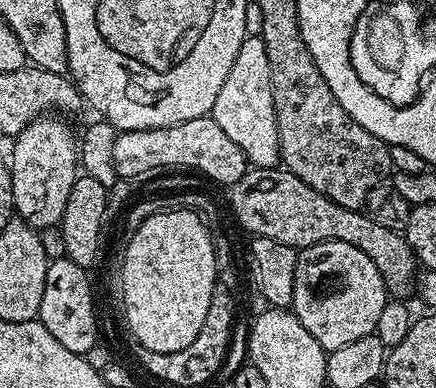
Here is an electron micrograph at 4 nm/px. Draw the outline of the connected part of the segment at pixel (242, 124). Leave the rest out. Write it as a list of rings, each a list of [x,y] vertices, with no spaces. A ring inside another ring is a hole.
[[[246,36],[235,56],[235,64],[231,64],[231,72],[227,72],[227,80],[223,80],[223,88],[219,88],[219,96],[215,96],[211,117],[227,137],[243,152],[246,163],[250,167],[276,167],[281,162],[279,148],[279,128],[273,103],[271,88],[271,64],[267,64],[267,48],[260,36]]]

